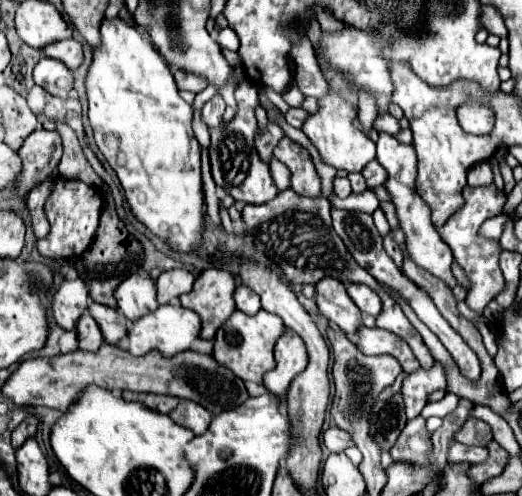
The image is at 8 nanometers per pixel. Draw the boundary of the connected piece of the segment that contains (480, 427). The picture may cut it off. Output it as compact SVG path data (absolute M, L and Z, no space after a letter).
M470 417L464 427L456 433L456 441L464 443L464 445L482 445L486 447L490 441L492 441L492 429L488 423L476 419L476 417Z

